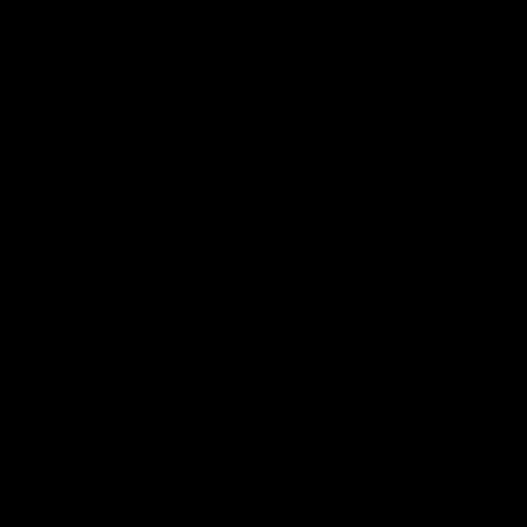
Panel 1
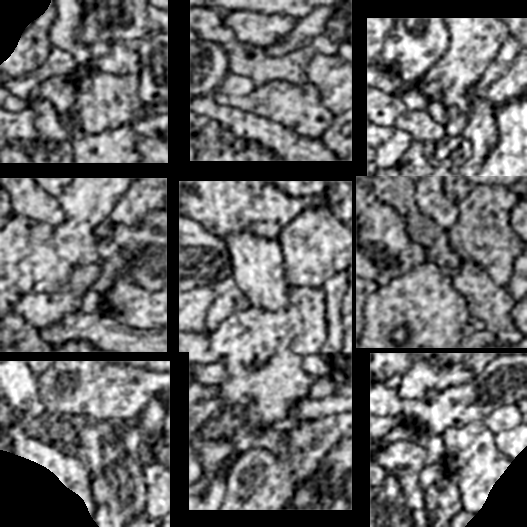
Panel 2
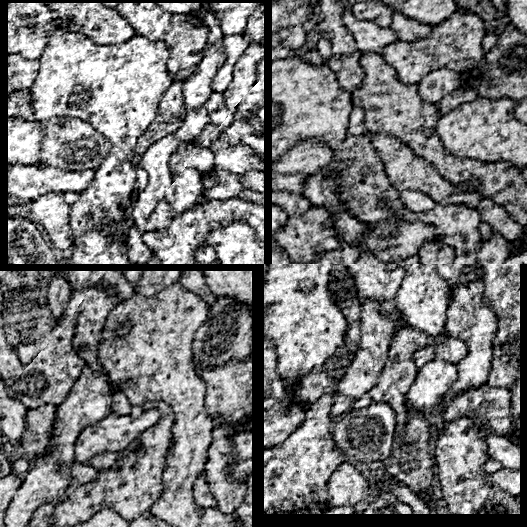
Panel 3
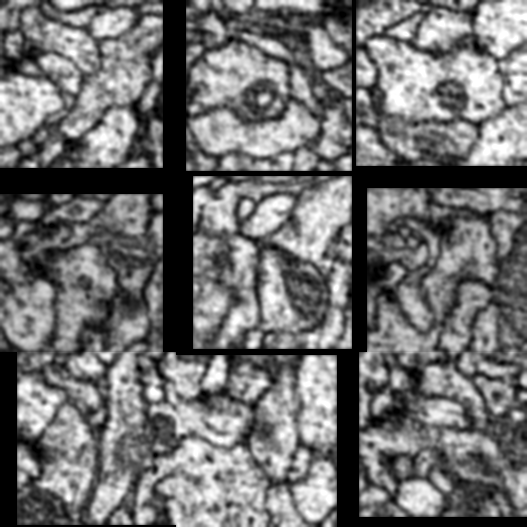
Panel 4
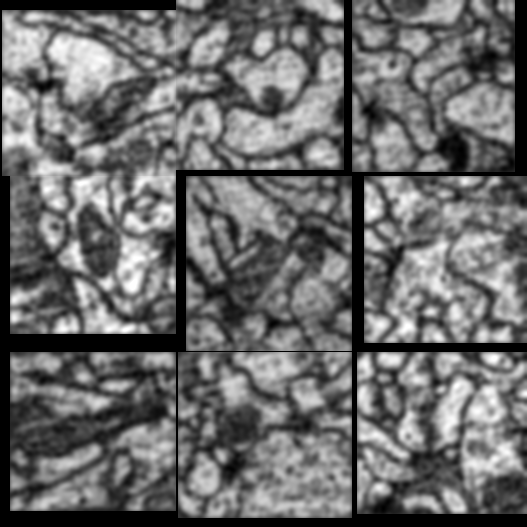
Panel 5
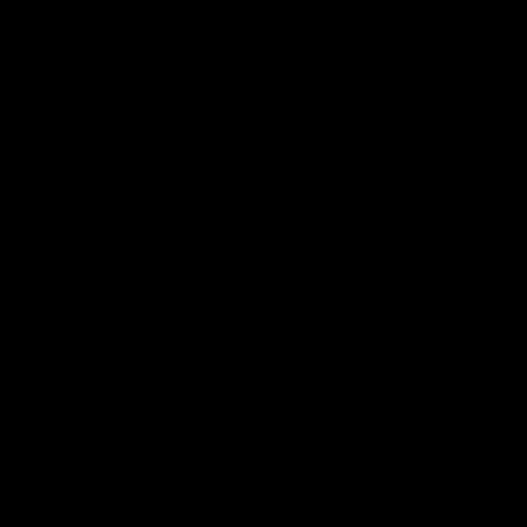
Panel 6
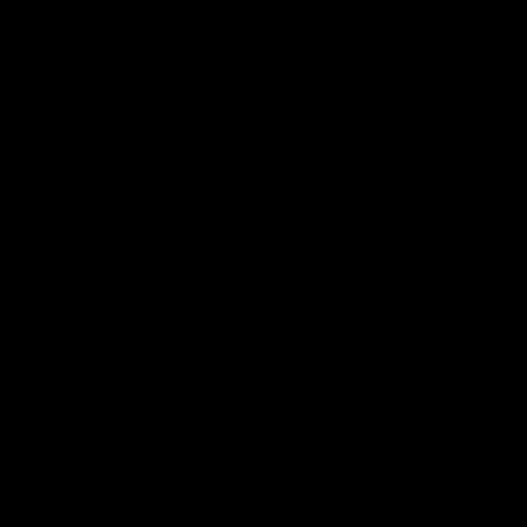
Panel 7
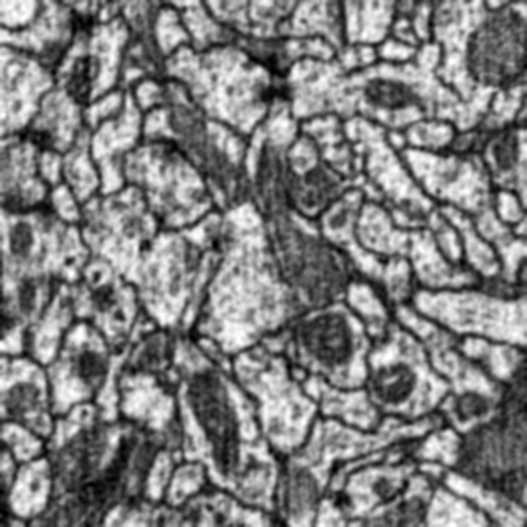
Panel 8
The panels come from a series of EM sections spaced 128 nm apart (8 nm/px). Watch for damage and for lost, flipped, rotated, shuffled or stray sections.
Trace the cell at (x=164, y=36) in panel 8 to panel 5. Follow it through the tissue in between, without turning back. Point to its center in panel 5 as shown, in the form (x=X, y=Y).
(x=490, y=260)

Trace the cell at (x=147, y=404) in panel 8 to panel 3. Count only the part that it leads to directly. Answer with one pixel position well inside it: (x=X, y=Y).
(x=117, y=88)

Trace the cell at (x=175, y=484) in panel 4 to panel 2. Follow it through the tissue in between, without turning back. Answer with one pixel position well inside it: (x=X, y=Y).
(x=120, y=60)

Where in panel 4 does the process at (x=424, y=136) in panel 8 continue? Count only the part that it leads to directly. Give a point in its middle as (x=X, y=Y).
(x=221, y=132)

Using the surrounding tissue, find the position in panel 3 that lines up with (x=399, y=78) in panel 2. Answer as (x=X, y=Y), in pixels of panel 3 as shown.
(x=483, y=270)

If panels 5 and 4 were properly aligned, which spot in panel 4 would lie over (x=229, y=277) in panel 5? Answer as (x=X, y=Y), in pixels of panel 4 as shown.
(x=321, y=283)

